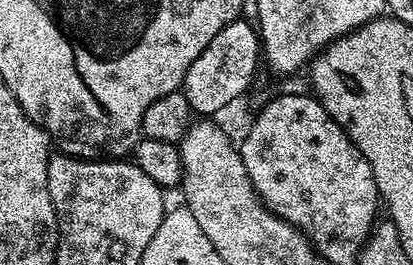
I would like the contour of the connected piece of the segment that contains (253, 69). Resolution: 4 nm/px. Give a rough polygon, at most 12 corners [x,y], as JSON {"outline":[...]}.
{"outline":[[252,21],[227,24],[187,68],[190,111],[217,116],[257,74]]}

